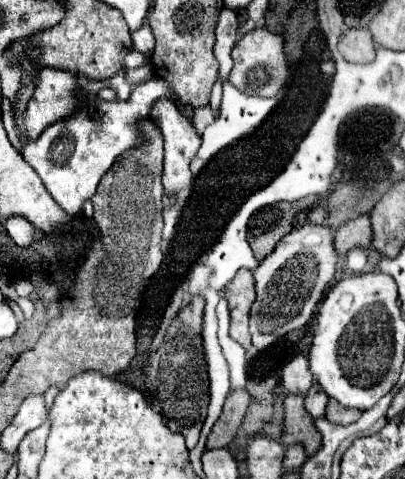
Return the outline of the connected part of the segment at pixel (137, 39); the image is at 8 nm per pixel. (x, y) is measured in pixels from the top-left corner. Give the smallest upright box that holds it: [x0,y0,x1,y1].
[132,23,154,57]

